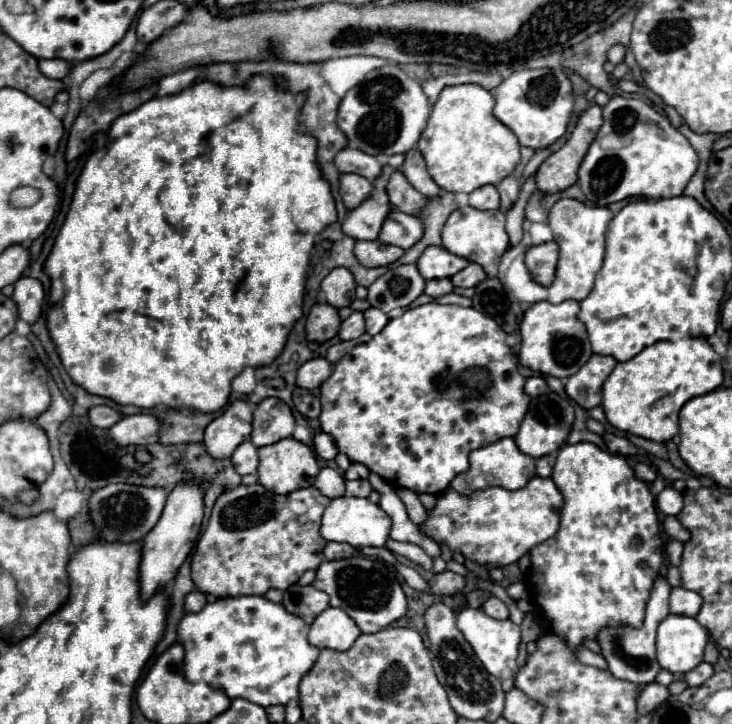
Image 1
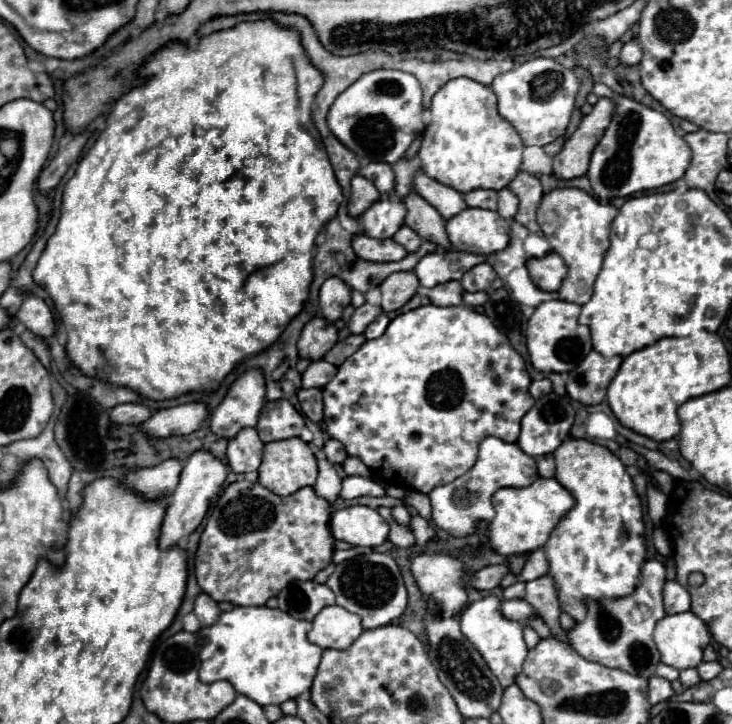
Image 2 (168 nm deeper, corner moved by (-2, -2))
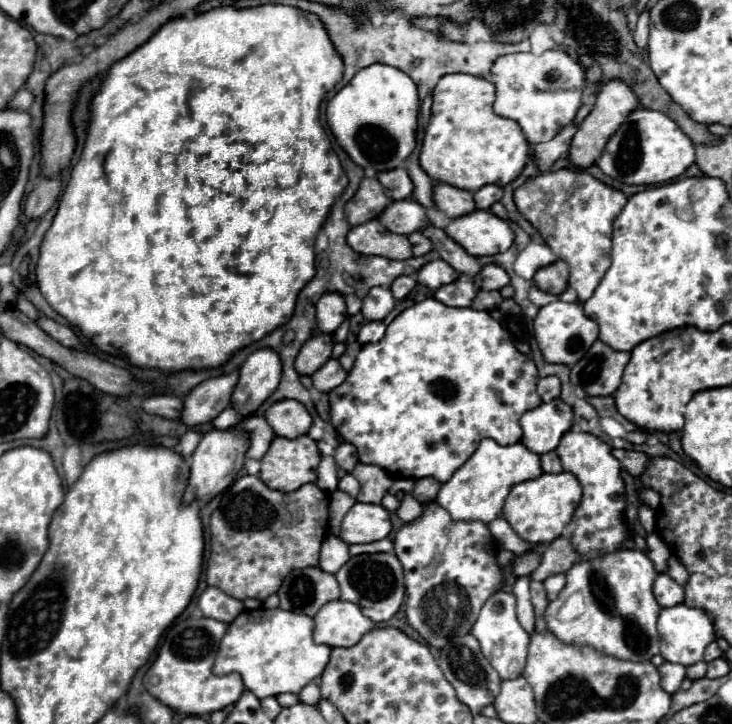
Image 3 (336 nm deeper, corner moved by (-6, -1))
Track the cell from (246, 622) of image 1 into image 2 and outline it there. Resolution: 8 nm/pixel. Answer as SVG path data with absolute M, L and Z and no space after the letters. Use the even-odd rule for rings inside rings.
M237 606L231 612L223 612L211 628L199 630L199 634L207 638L207 644L201 648L199 678L203 682L229 680L239 694L255 700L261 706L295 700L297 696L301 696L311 688L323 654L319 646L307 640L309 630L311 630L311 622L287 616L287 612L279 612L279 608L271 610L267 606Z

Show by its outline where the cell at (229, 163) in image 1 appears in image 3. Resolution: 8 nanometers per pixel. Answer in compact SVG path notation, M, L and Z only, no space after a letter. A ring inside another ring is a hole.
M261 5L261 7L251 7L251 9L233 9L233 7L221 7L221 9L213 9L207 11L203 15L185 15L179 19L171 19L169 23L165 23L145 45L141 45L139 49L135 49L131 55L127 55L125 59L117 61L111 65L111 69L107 71L101 91L95 95L93 103L91 103L91 125L89 125L89 135L83 147L83 155L79 159L79 163L73 167L71 171L71 179L63 191L63 197L59 201L59 209L57 215L49 227L49 231L43 237L41 243L41 257L35 269L37 275L37 287L41 291L41 295L47 299L47 303L61 315L65 317L73 327L77 327L95 347L113 347L117 351L121 351L131 365L137 367L149 367L149 369L159 369L161 373L169 375L169 373L179 373L179 371L201 371L201 369L213 369L213 367L221 367L223 363L227 363L237 351L241 351L243 347L263 339L267 333L275 331L277 327L281 327L283 323L287 323L287 319L291 319L293 315L293 307L297 301L299 291L313 279L315 275L315 237L321 229L321 225L325 223L331 205L335 203L335 199L345 191L347 187L347 175L341 169L341 163L335 155L335 151L331 149L331 143L319 123L319 105L325 97L325 93L329 89L333 89L337 85L337 81L343 77L343 61L341 57L335 53L321 21L317 19L317 15L305 13L301 9L295 7L285 7L285 5Z

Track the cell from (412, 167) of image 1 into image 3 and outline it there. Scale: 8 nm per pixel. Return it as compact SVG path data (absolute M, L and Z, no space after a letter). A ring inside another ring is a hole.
M447 183L433 185L433 203L439 211L443 211L451 219L475 211L473 193L457 189L457 187L447 185Z

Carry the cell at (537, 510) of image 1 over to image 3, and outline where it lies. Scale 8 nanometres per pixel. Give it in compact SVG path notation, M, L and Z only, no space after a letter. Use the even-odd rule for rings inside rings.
M565 471L557 475L543 473L537 479L517 483L509 491L505 499L505 507L503 507L503 517L509 521L513 531L523 541L531 545L549 545L553 539L557 539L563 533L579 501L581 501L581 485L575 479L575 475Z

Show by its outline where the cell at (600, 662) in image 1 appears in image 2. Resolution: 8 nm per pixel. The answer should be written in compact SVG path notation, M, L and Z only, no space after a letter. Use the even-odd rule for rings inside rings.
M543 576L543 578L527 582L525 600L539 610L539 614L543 616L543 620L551 628L551 632L557 638L561 638L563 642L567 642L567 638L563 636L563 630L559 626L561 604L559 604L559 596L557 596L557 588L555 588L553 578L551 576Z

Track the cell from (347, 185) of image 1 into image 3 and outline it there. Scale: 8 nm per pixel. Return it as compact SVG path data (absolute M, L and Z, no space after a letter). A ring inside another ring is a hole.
M365 177L357 189L357 193L353 195L353 199L345 205L345 213L349 223L361 225L367 223L371 219L377 219L383 209L389 205L389 199L381 187L381 183L377 179L369 179Z

